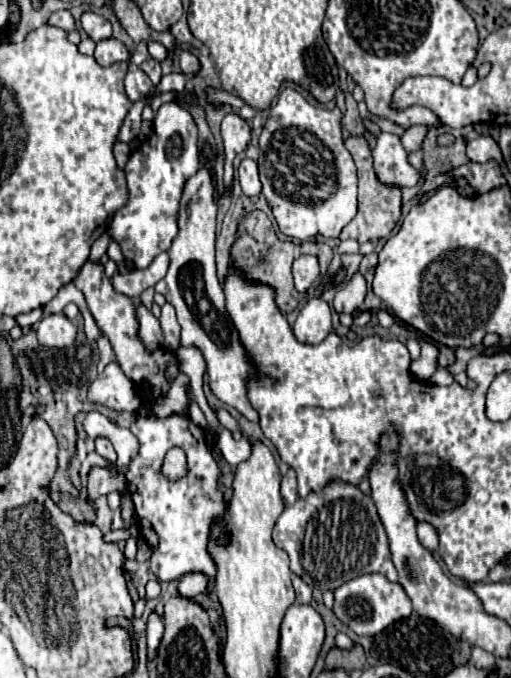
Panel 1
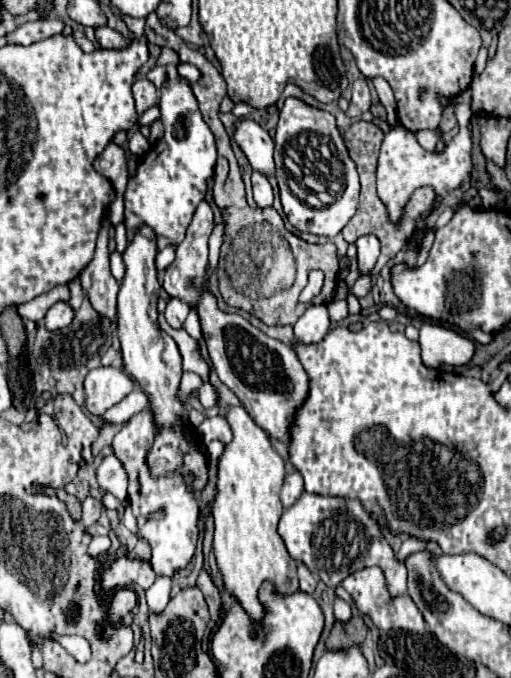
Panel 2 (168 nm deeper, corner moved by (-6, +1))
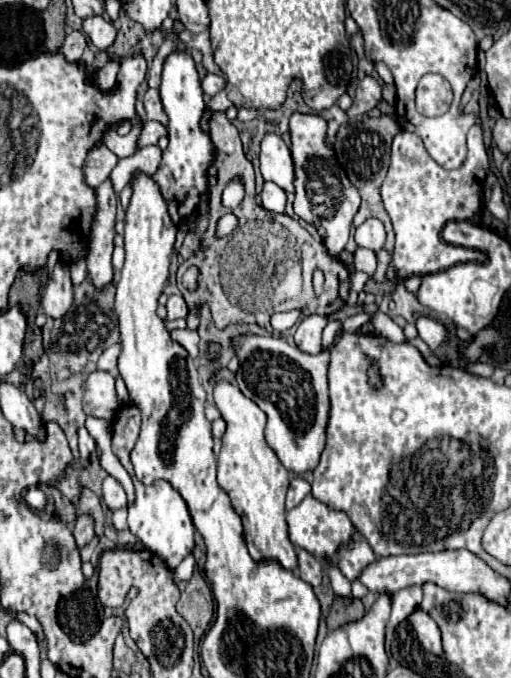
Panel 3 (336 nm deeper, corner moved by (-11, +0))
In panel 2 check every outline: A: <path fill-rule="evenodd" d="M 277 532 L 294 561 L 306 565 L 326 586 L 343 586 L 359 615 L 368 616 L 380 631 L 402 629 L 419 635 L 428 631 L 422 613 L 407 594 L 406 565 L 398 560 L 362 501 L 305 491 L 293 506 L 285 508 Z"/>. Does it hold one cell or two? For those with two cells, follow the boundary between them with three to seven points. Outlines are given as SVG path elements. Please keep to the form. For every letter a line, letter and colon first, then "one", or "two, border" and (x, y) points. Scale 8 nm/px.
A: two, border (341, 584), (350, 573), (376, 565), (381, 570), (391, 595), (406, 594)

